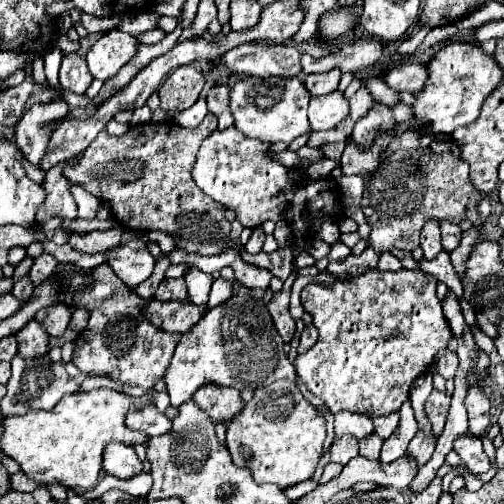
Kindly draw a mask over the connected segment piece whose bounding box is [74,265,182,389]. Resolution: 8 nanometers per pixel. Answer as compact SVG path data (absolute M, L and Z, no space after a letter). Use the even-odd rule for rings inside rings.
M98 265L92 269L92 277L94 281L88 283L84 291L76 293L76 307L92 309L92 317L82 337L76 339L74 365L84 375L108 375L120 383L150 389L158 379L164 377L164 371L174 355L174 347L182 335L156 329L140 309L150 301L132 293L110 267Z

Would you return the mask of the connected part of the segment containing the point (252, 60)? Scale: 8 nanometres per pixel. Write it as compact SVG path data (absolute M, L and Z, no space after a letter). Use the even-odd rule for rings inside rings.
M246 43L228 51L224 65L238 75L256 77L298 77L302 73L300 51L294 45Z

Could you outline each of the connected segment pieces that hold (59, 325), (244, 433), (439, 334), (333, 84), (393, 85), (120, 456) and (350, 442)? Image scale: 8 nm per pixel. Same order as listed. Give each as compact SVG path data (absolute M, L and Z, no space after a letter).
M54 303L50 307L44 307L36 315L36 319L46 327L48 335L60 337L68 329L68 325L72 321L72 311L66 305L62 305L62 303Z
M282 379L282 381L274 381L272 385L254 389L254 397L248 403L244 403L242 413L234 415L234 419L228 423L226 445L230 449L232 461L238 465L240 461L244 461L246 467L254 473L256 483L274 483L280 489L286 489L290 485L296 485L312 477L322 455L324 437L326 437L326 419L316 411L316 407L312 407L302 397L296 383Z
M370 269L352 279L338 279L332 285L310 283L302 289L300 301L318 329L318 343L296 359L296 373L310 391L326 401L332 413L378 413L390 415L400 411L408 399L412 381L434 363L436 351L448 345L452 331L442 315L442 303L436 294L438 280L422 271L380 271Z
M332 69L326 73L312 73L312 75L304 75L302 83L312 97L320 97L320 95L328 95L338 89L340 75L342 73L338 69Z
M400 63L384 71L386 85L394 91L418 91L426 83L426 67L420 63Z
M108 443L106 451L102 455L102 469L108 475L114 475L118 479L130 479L130 477L142 473L142 461L138 459L132 445Z
M340 437L332 443L332 449L330 449L330 455L332 455L332 461L344 465L348 463L352 457L358 455L358 439L354 437Z

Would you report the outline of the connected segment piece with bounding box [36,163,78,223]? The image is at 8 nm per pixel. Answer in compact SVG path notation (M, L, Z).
M58 163L52 167L52 171L46 173L42 187L48 191L44 205L38 209L36 219L38 223L44 223L52 217L62 217L62 219L78 219L76 215L76 201L70 193L70 183L66 183L62 175L62 167L66 163Z

